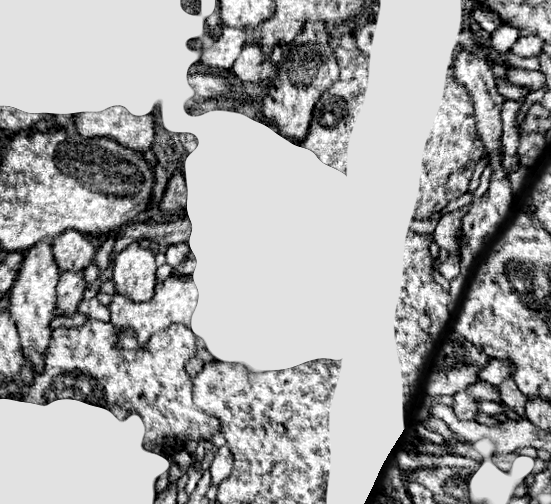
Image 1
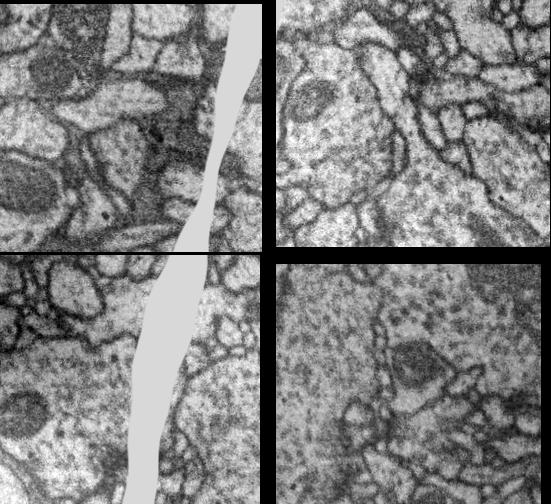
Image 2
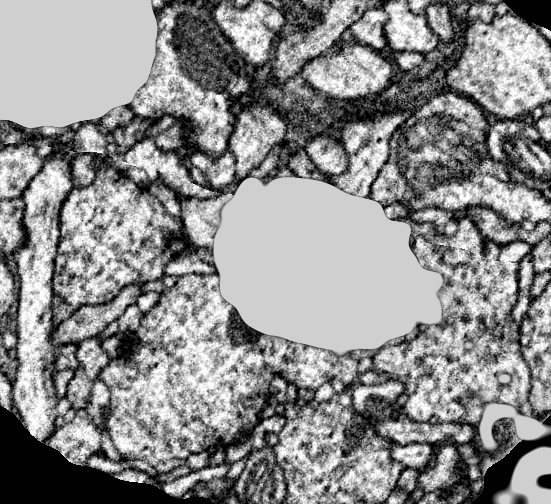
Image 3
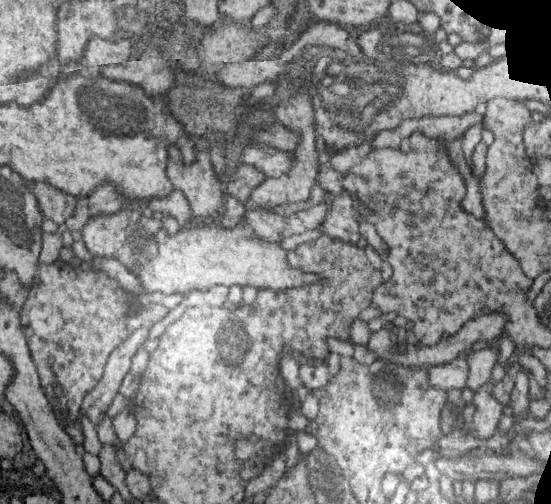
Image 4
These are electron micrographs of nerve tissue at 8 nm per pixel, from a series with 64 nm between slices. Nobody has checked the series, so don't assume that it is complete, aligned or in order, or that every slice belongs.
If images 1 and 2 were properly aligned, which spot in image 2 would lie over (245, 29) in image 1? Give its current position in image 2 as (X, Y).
(155, 36)

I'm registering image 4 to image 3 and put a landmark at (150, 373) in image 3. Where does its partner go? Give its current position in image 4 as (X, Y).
(173, 427)

